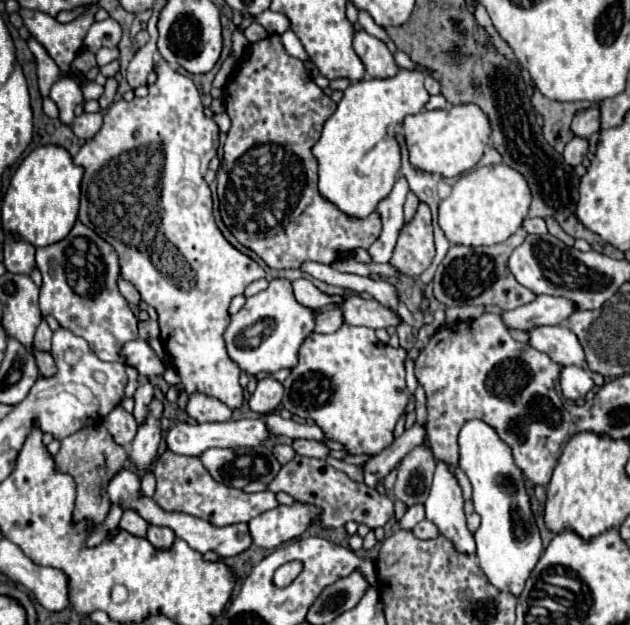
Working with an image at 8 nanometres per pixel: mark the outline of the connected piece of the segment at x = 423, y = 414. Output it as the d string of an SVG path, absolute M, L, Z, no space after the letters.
M421 386L417 388L415 396L417 396L417 408L415 408L415 412L417 412L417 422L427 422L427 410L425 410L425 392L421 390Z

